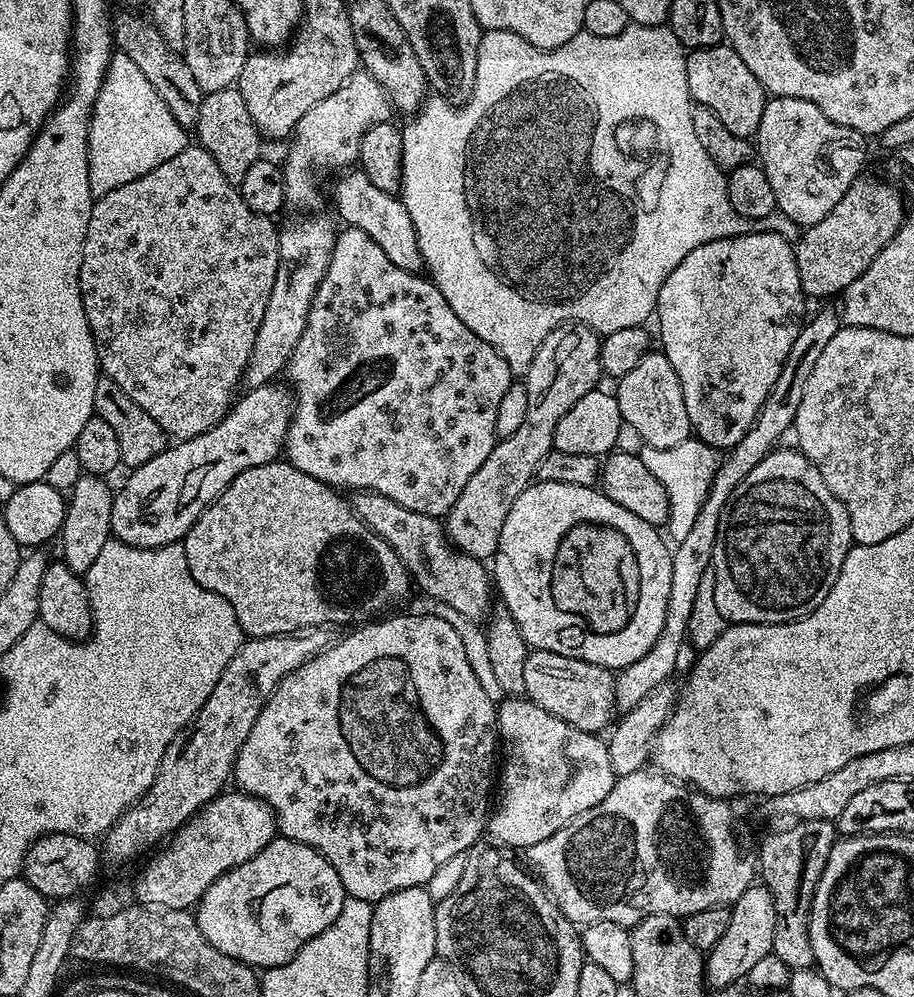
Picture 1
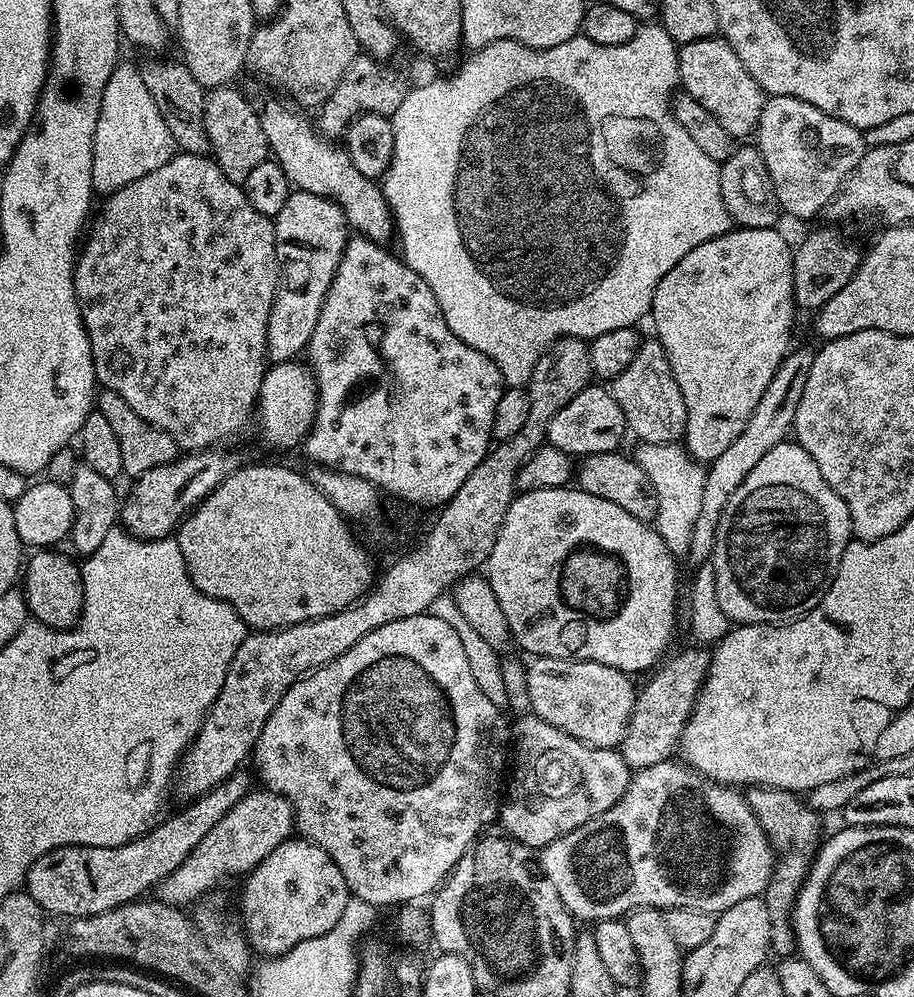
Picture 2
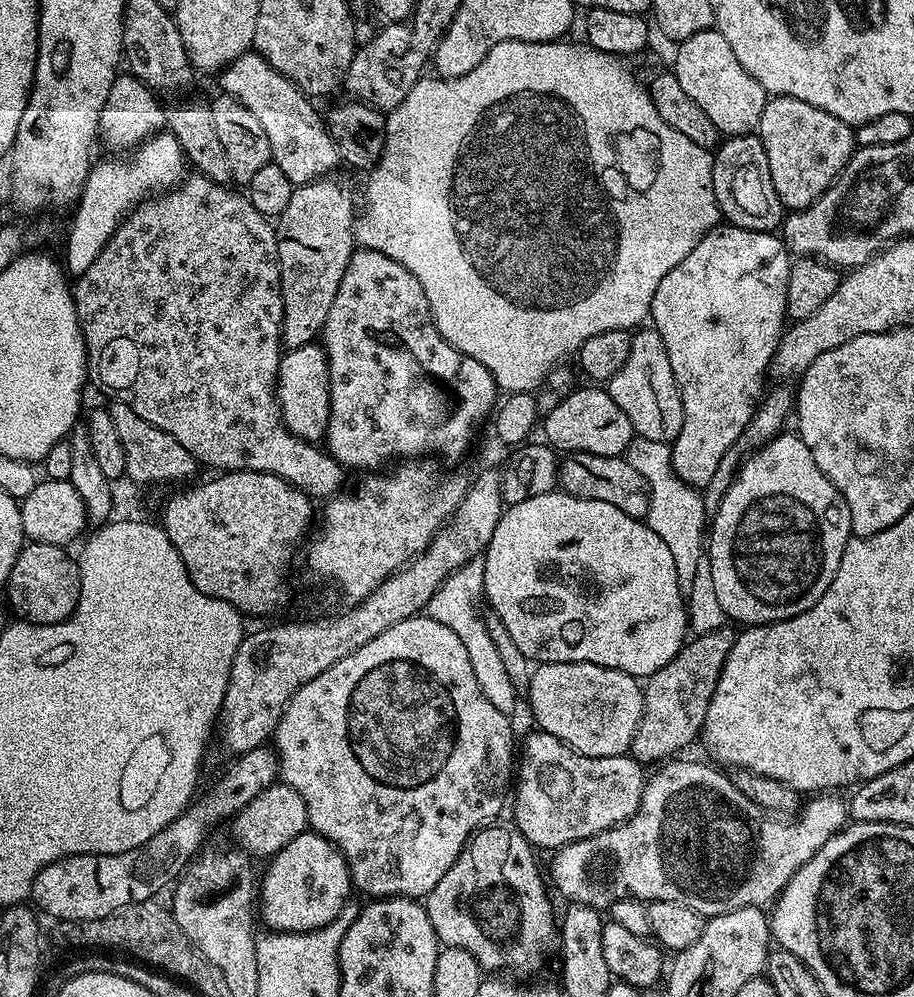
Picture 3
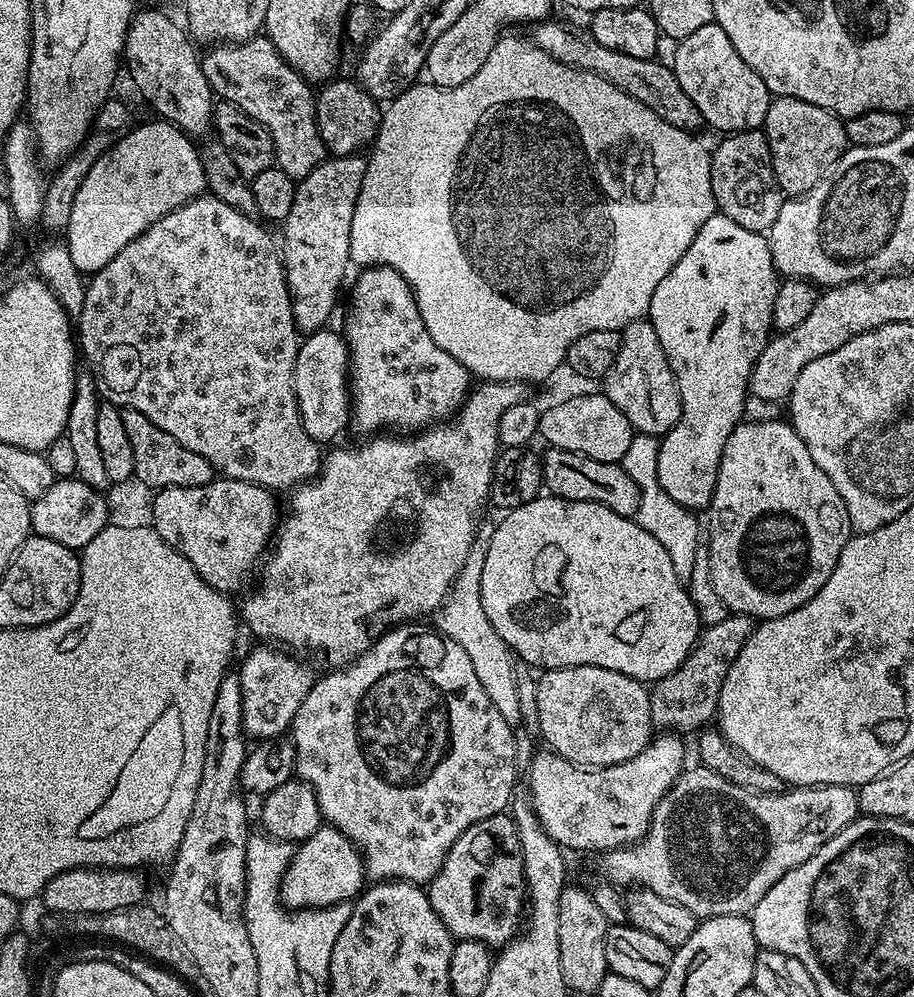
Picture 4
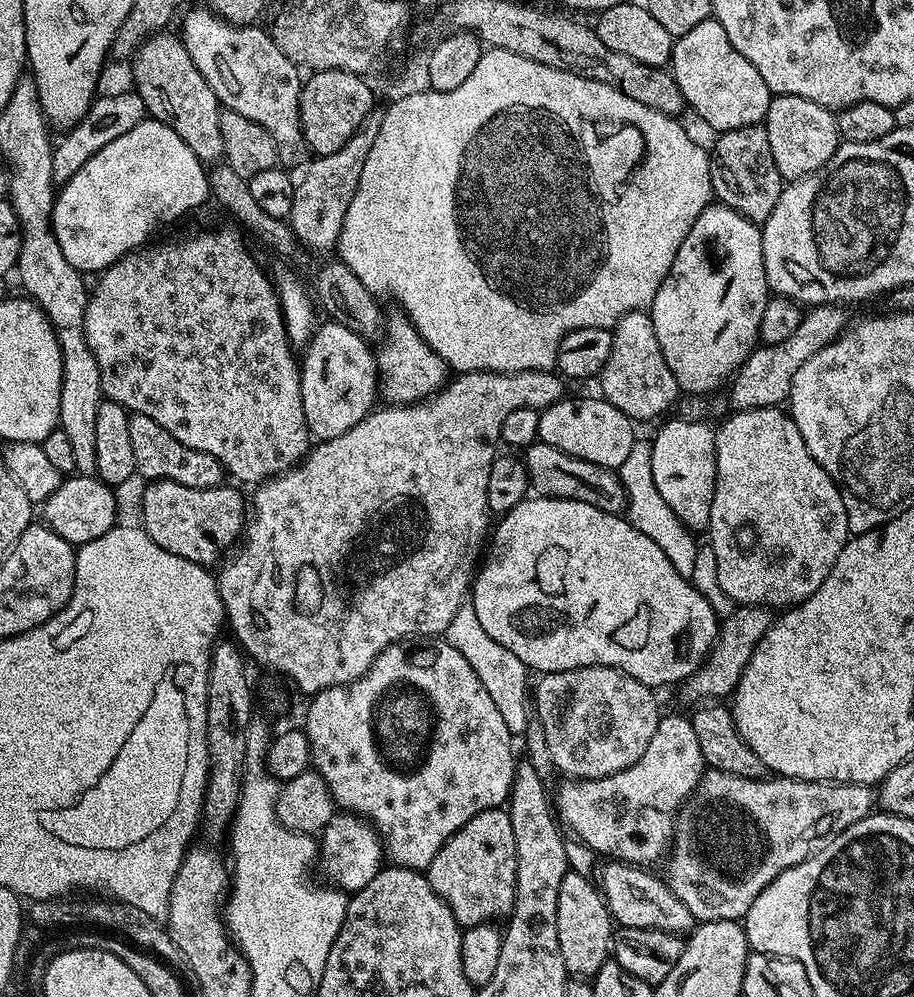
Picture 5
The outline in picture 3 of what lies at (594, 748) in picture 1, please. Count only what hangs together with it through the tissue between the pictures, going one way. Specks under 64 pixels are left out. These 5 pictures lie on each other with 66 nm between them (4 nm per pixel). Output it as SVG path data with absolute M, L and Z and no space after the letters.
M534 730L523 737L524 749L518 752L518 775L514 780L514 800L516 796L516 820L514 827L518 829L533 849L552 848L559 850L565 844L575 840L585 840L596 832L604 832L608 828L624 823L638 810L640 799L646 783L646 768L631 755L607 756L594 758L580 756L570 746L566 746L554 734L546 734Z

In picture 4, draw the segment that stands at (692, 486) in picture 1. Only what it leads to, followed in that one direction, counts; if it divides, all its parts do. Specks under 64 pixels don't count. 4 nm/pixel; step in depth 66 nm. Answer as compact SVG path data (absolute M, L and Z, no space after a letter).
M643 434L633 435L622 463L626 474L634 478L640 491L638 510L634 517L636 523L642 526L642 530L654 534L658 542L662 542L666 554L670 554L670 562L674 562L674 574L678 574L678 578L686 582L694 570L694 558L702 547L702 524L701 521L700 524L696 521L697 513L693 509L678 506L678 502L674 502L674 498L670 498L670 494L666 494L660 488L658 482L659 449L660 440L657 437Z

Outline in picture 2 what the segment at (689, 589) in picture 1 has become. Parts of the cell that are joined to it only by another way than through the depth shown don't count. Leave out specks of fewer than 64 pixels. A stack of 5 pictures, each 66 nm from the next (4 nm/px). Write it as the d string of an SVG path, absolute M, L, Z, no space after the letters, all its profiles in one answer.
M813 349L789 351L778 366L770 386L766 386L758 406L754 406L754 414L750 414L746 430L742 430L742 434L738 434L738 438L734 438L734 442L726 446L726 450L722 450L722 454L718 454L718 458L714 458L707 465L702 486L702 507L698 509L698 519L694 522L694 535L690 538L687 563L699 566L711 561L718 534L718 522L722 518L722 510L726 510L726 502L730 502L734 490L738 490L738 486L746 482L746 474L750 474L750 470L754 470L758 462L762 462L763 456L770 454L774 446L789 439L798 414L798 402L802 402L802 389L806 386L806 377L810 374L810 366L814 366L815 357L816 352Z

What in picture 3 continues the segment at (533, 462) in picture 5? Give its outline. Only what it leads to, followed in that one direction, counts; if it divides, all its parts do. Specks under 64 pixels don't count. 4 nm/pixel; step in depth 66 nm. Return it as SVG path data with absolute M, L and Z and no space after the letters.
M573 452L559 461L559 487L570 492L581 500L597 500L610 502L610 506L618 506L622 514L630 514L630 518L644 520L650 510L650 486L634 466L624 456L603 456L602 454L586 454Z

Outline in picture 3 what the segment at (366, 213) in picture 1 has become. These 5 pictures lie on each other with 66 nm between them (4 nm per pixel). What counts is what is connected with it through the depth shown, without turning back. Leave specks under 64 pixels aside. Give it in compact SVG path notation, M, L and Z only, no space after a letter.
M244 53L223 69L218 79L223 93L242 102L261 123L270 144L271 161L294 186L323 179L334 168L341 167L338 146L328 132L323 115L314 108L315 103L260 55Z

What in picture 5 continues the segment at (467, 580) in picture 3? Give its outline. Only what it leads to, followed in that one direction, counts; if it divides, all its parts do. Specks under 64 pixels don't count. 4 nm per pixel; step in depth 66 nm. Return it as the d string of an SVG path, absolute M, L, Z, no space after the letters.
M465 602L451 619L446 642L454 646L454 650L458 650L462 658L466 658L466 662L470 662L470 670L478 674L478 682L486 686L486 694L490 694L495 708L502 713L502 722L506 722L513 734L523 733L526 714L530 711L529 668L521 660L514 658L514 654L510 654L506 646L498 646L498 642L494 642L494 638L490 638L486 630L482 630L482 622L478 622L478 614L474 614L471 603L468 602Z

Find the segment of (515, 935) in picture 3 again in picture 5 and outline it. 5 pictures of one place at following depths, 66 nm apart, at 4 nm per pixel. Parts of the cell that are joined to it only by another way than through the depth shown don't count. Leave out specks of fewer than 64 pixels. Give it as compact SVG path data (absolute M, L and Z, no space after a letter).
M499 807L474 814L434 854L426 875L434 894L450 906L461 929L500 922L511 916L516 901L516 847L508 811Z

